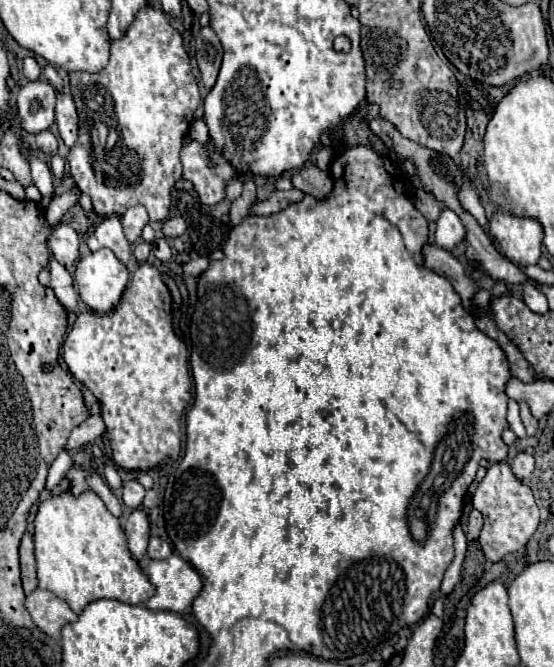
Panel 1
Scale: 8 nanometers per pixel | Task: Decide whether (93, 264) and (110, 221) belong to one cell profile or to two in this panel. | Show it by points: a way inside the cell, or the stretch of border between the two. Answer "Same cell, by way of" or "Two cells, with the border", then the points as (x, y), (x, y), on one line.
Two cells, with the border (87, 252), (96, 252), (101, 248), (109, 248), (124, 265), (129, 266)

